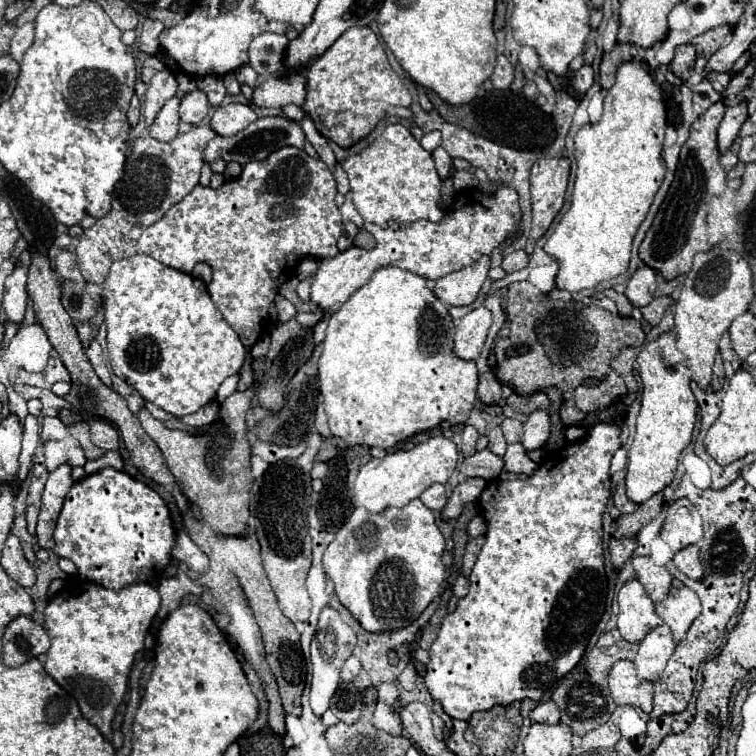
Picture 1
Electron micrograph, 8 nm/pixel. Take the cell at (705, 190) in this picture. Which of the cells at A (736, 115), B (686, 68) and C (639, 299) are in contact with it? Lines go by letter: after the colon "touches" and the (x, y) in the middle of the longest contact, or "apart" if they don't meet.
A: touches (717, 131)
B: apart
C: touches (651, 267)

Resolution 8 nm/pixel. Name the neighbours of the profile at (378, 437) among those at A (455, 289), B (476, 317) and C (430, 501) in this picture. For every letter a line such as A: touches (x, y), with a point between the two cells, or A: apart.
A: touches (440, 299)
B: touches (456, 353)
C: apart

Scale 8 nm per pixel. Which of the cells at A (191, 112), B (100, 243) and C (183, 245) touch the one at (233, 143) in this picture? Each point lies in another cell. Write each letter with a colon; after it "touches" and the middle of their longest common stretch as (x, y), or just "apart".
A: apart
B: touches (206, 146)
C: touches (273, 151)

